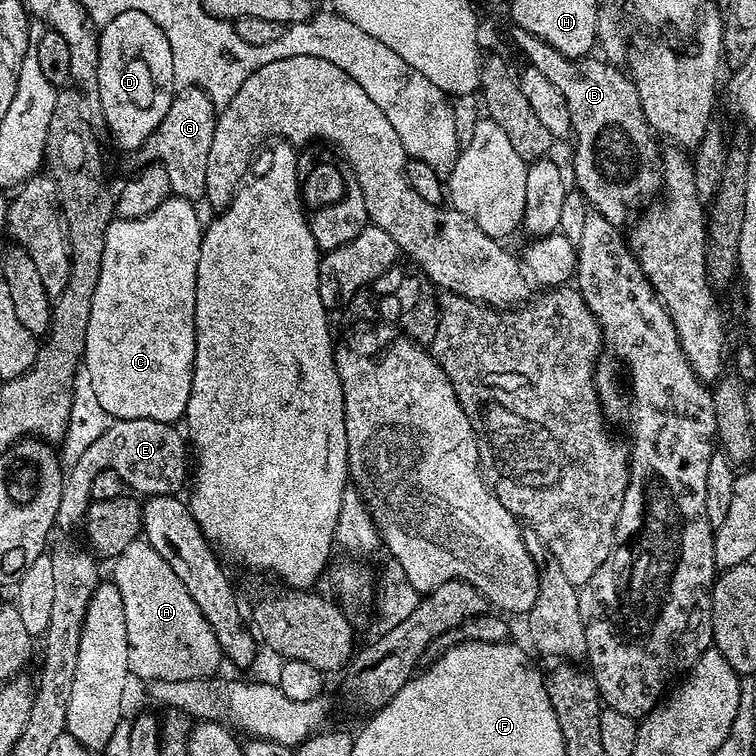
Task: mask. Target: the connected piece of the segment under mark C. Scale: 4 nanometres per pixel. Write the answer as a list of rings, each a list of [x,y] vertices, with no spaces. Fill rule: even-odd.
[[[175,194],[169,196],[158,210],[154,210],[146,218],[137,220],[113,219],[106,230],[104,249],[102,250],[102,274],[98,274],[98,286],[94,290],[94,302],[90,306],[90,326],[86,326],[86,346],[84,347],[83,367],[90,372],[94,391],[102,408],[109,417],[124,419],[156,419],[158,422],[175,425],[180,416],[188,410],[192,393],[192,371],[196,361],[196,279],[198,278],[198,258],[200,257],[200,241],[202,239],[202,223],[196,213],[197,205],[191,200],[183,200]]]

